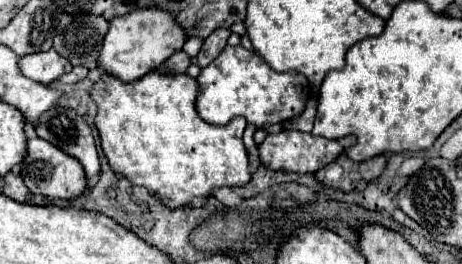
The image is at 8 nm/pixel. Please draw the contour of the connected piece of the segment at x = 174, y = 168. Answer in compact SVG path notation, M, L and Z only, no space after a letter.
M103 72L99 82L91 88L91 98L97 104L95 126L99 130L101 148L111 164L111 168L129 178L135 186L151 190L159 200L171 208L181 208L195 196L209 196L215 186L243 186L251 180L249 158L243 146L243 130L247 122L243 118L233 118L225 126L207 124L195 108L199 84L187 74L161 74L149 72L135 82L119 82L119 78Z

